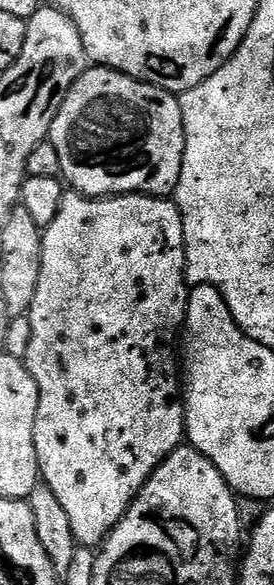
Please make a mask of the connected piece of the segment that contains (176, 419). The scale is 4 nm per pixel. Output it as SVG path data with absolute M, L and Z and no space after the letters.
M67 193L53 221L43 231L43 256L37 285L37 297L29 312L33 337L29 337L26 365L33 381L37 381L39 404L35 422L35 448L42 482L61 501L69 513L69 525L80 547L98 548L131 508L139 490L151 474L180 447L185 439L183 400L181 398L181 363L177 358L177 344L181 339L183 322L187 316L187 258L183 244L183 222L179 207L170 198L153 195L113 195L109 199L89 199L86 195Z

